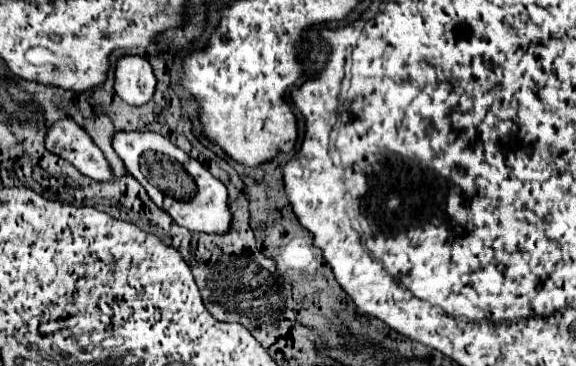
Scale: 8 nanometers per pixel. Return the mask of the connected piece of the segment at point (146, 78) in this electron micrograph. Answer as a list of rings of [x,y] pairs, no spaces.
[[[126,55],[116,65],[116,93],[128,105],[144,105],[156,93],[156,75],[152,65],[138,55]]]

